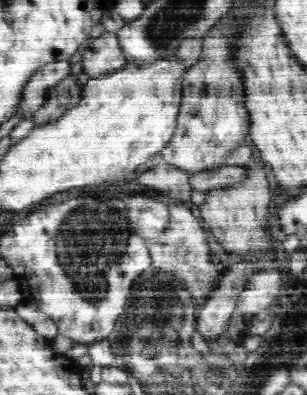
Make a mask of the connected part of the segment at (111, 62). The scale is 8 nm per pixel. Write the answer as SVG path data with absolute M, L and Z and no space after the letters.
M105 32L82 49L81 64L83 72L90 78L111 74L127 65L118 41L118 35Z

